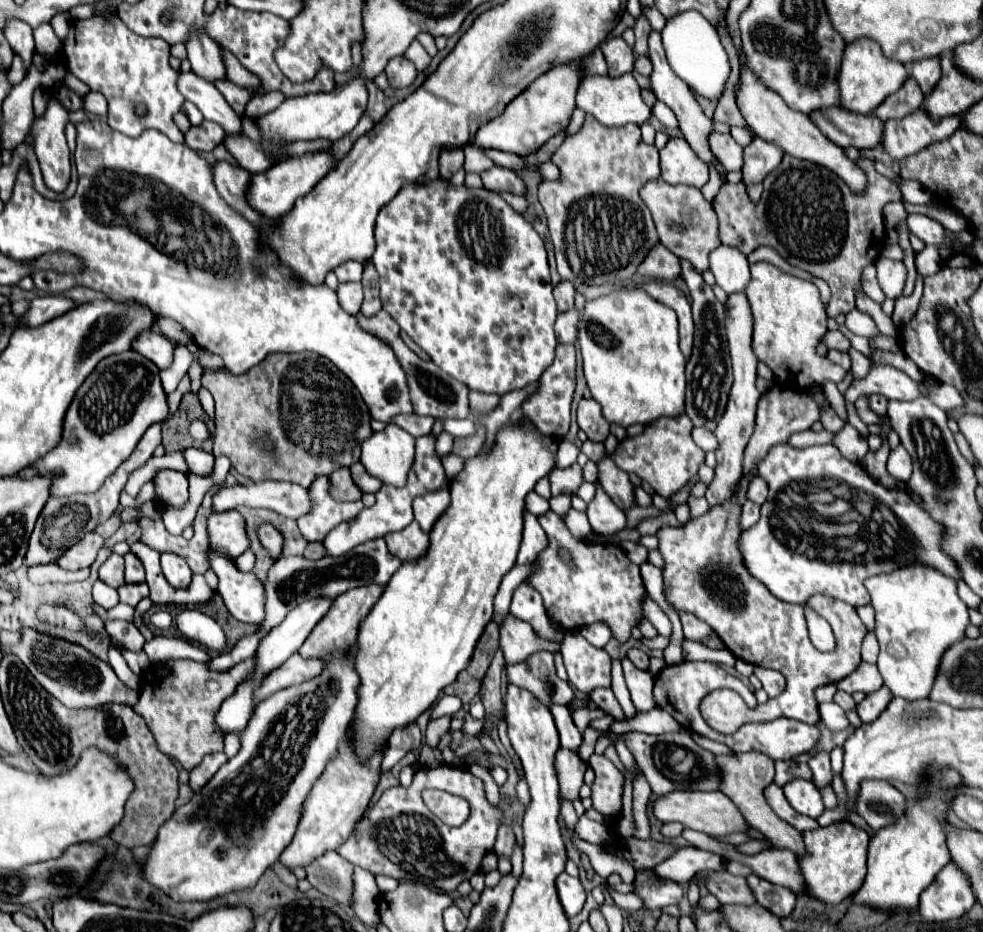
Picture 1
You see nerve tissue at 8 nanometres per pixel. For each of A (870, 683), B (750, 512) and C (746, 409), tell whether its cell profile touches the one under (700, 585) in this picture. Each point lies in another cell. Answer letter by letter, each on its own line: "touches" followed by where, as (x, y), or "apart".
A: touches (849, 673)
B: touches (738, 520)
C: touches (723, 503)

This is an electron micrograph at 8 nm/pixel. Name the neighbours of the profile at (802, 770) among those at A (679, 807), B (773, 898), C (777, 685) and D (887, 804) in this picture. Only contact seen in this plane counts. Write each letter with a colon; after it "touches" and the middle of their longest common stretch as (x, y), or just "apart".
A: apart
B: apart
C: apart
D: apart

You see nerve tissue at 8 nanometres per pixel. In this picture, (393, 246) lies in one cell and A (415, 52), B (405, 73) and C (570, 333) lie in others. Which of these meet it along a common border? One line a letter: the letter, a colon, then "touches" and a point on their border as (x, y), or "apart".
A: apart
B: apart
C: touches (553, 328)

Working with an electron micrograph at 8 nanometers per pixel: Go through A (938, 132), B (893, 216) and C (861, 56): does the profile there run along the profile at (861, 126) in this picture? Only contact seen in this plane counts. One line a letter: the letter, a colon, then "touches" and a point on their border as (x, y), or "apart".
A: touches (883, 134)
B: apart
C: touches (853, 111)

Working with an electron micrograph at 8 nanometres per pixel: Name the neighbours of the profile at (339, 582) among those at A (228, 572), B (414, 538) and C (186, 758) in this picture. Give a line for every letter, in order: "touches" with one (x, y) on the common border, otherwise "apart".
A: touches (264, 601)
B: touches (390, 551)
C: touches (229, 668)

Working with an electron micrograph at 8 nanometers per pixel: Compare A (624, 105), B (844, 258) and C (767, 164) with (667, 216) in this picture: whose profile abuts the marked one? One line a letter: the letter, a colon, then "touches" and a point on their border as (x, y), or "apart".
A: apart
B: touches (718, 222)
C: apart

